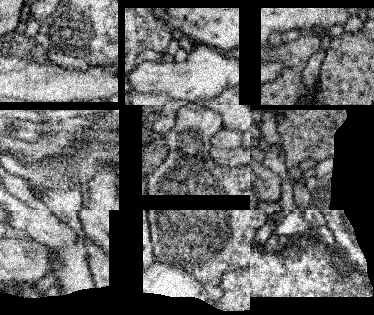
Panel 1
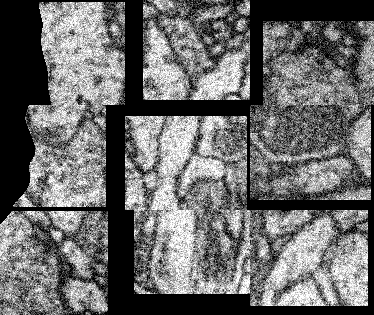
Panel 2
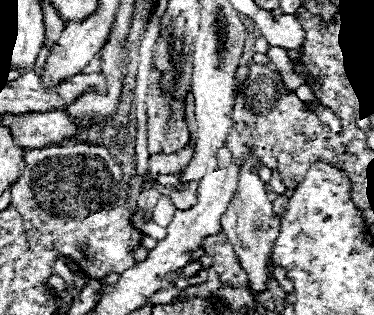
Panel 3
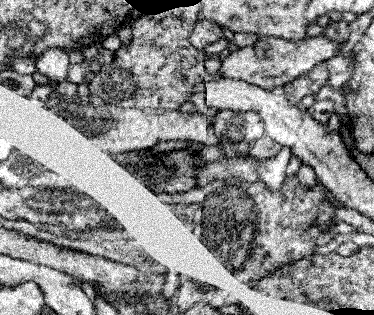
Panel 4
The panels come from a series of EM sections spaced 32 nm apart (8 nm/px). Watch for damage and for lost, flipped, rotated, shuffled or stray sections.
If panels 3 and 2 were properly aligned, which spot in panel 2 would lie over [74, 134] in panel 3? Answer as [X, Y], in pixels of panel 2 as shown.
[300, 172]

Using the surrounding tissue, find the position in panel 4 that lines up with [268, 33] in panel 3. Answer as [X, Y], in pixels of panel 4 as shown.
[57, 81]

